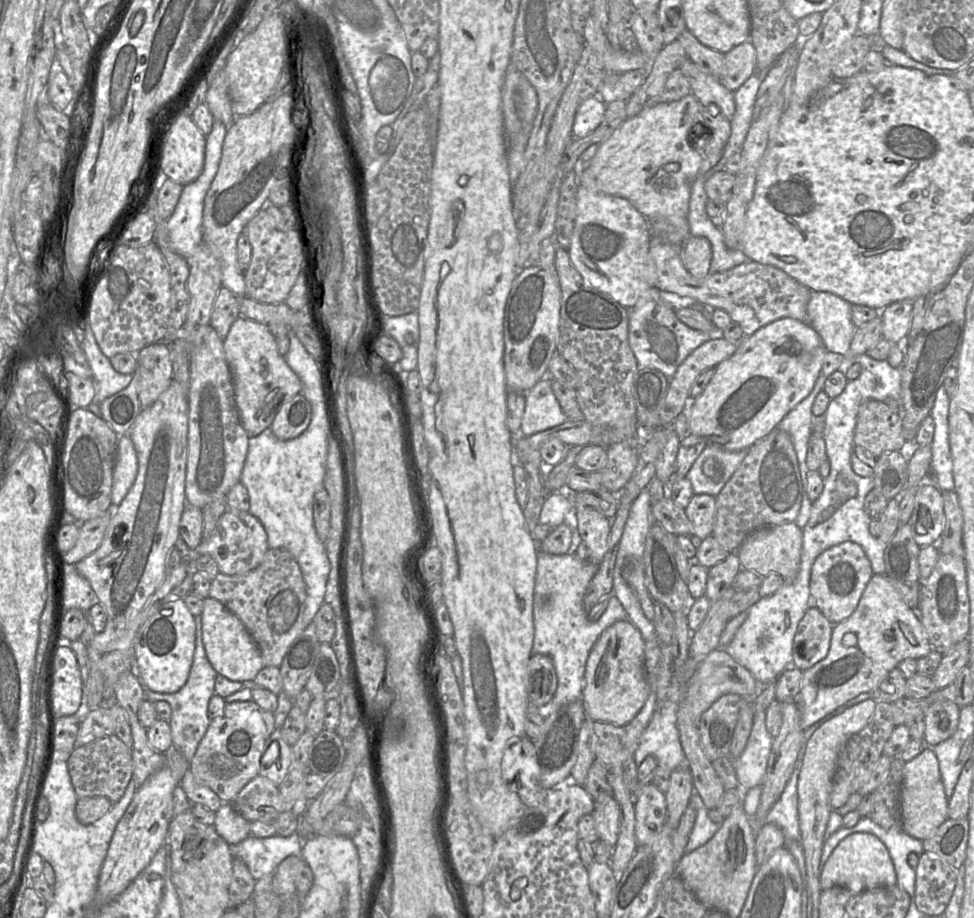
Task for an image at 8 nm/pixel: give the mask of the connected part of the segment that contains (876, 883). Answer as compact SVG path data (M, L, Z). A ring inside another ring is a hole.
M854 833L842 840L821 869L822 890L835 886L845 887L853 893L862 893L897 883L895 868L886 846L875 835Z

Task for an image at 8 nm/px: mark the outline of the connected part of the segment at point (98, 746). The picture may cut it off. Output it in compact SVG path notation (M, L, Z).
M116 735L105 736L75 748L67 760L74 790L79 798L104 796L113 804L123 796L133 774L132 748Z

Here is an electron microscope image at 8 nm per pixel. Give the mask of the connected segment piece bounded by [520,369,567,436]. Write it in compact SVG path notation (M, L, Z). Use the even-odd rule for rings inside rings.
M547 369L546 376L525 393L525 409L520 429L523 436L551 429L567 420L552 391L550 378Z

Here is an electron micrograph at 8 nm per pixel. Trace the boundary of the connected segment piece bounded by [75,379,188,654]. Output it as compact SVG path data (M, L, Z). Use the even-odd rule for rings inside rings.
M173 379L168 389L151 406L140 411L128 435L134 444L138 459L134 484L121 503L114 507L100 546L94 553L75 564L77 572L89 581L107 614L104 630L96 633L90 641L90 646L101 654L132 649L141 627L141 611L165 579L168 573L169 552L180 537L180 519L187 506L185 483L188 456L188 397L183 385Z

